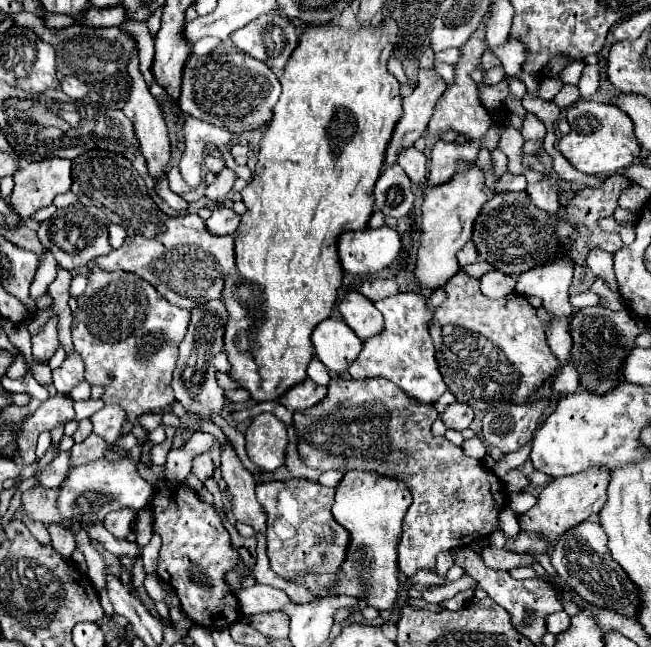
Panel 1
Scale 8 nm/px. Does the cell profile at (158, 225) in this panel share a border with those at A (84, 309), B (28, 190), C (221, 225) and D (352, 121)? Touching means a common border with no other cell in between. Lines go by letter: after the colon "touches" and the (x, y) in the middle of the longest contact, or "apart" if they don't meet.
A: touches (147, 282)
B: touches (71, 175)
C: touches (214, 234)
D: touches (234, 266)

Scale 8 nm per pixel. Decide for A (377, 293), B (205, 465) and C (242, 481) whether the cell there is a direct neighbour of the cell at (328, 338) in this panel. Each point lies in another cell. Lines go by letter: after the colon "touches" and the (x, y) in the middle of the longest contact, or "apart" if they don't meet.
A: apart
B: apart
C: apart

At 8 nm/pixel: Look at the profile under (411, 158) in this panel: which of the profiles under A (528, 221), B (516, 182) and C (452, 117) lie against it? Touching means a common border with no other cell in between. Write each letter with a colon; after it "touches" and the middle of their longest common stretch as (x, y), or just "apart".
A: apart
B: apart
C: apart

